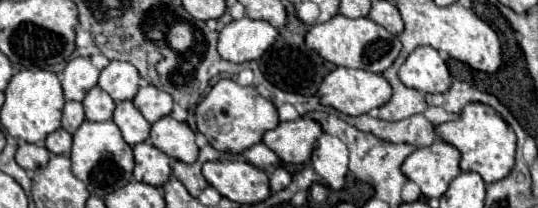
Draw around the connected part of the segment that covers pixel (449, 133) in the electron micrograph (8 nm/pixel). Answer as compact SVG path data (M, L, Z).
M473 102L465 106L463 114L457 120L445 122L437 126L437 136L449 144L453 144L461 152L461 170L463 172L477 172L481 178L491 184L497 180L503 180L511 174L515 166L515 132L501 120L501 116L479 102Z

